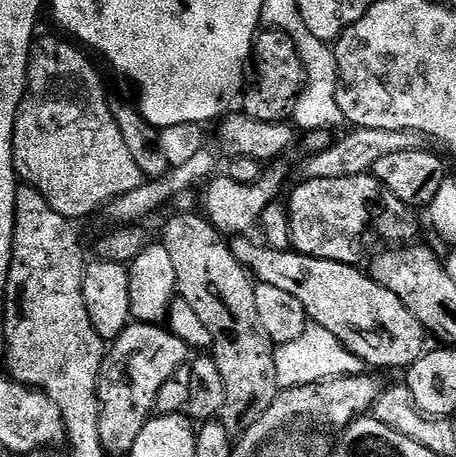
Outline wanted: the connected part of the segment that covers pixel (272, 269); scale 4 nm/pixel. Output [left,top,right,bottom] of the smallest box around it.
[229,234,427,370]

